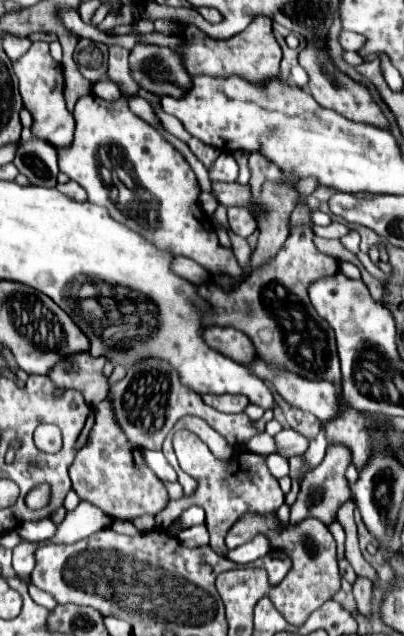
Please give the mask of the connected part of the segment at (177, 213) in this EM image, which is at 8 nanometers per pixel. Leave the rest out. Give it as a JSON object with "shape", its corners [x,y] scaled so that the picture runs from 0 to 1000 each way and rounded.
{"shape":[[[270,72],[275,126],[295,135],[300,154],[260,159],[235,151],[200,151],[186,164],[186,217],[171,233],[141,233],[146,267],[210,296],[220,318],[265,327],[280,346],[309,352],[394,393],[463,403],[498,415],[517,431],[597,434],[572,390],[547,390],[522,343],[488,327],[498,305],[483,270],[384,201],[319,173],[319,154],[344,145],[324,119],[319,79]]]}

